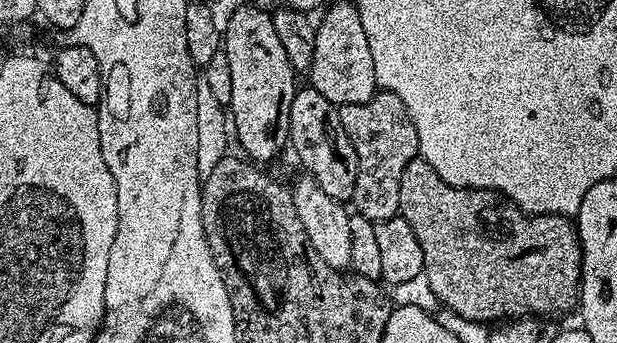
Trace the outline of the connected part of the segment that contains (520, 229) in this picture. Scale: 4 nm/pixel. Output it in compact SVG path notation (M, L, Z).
M419 156L414 158L413 165L408 165L406 169L411 170L411 172L400 177L400 208L398 213L400 217L407 220L407 224L411 225L411 230L415 233L415 238L418 240L419 246L423 251L424 268L422 273L427 276L429 286L440 305L465 319L484 324L491 324L502 320L515 320L522 316L563 314L578 305L581 283L581 243L580 238L577 237L576 227L568 217L559 214L528 215L518 209L517 206L514 206L513 203L506 201L496 191L449 185Z

